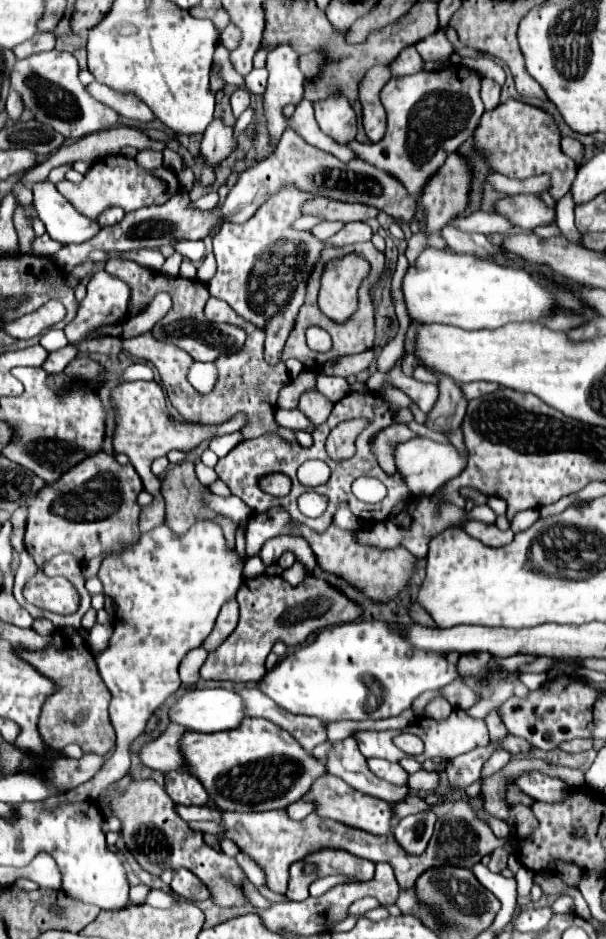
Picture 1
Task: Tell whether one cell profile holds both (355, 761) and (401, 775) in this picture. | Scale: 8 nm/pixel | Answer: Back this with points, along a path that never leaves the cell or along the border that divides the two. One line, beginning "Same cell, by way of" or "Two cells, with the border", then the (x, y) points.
Two cells, with the border (367, 760), (372, 773), (375, 773), (378, 777), (394, 785), (407, 785)

